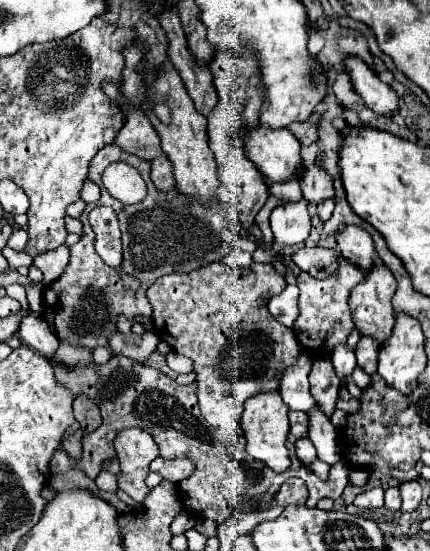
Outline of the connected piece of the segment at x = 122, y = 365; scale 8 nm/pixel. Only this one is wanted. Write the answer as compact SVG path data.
M112 355L112 359L106 365L88 365L84 369L66 369L58 363L54 363L52 357L48 357L56 369L56 379L64 383L74 395L86 393L90 399L96 401L96 405L102 411L102 425L84 435L82 439L82 457L76 459L76 467L80 467L90 479L94 479L100 473L102 461L114 457L114 437L120 429L124 427L142 427L146 429L158 449L162 459L176 459L176 457L186 457L194 463L194 473L180 481L178 493L184 503L184 507L200 517L200 519L212 519L218 525L224 523L236 505L244 505L248 509L264 509L264 505L272 505L272 497L276 497L280 485L288 477L300 477L306 481L308 491L310 491L310 505L316 507L316 503L324 497L328 499L338 499L348 483L348 471L342 463L336 463L330 469L330 481L320 481L308 465L304 465L296 457L295 443L300 437L308 437L308 425L310 417L302 411L290 411L290 433L288 436L287 447L292 455L292 465L284 473L274 473L264 465L262 461L256 461L248 457L248 453L242 449L234 449L232 445L224 445L214 439L212 427L204 425L204 417L200 417L200 407L196 401L196 383L190 385L178 385L174 379L168 375L146 367L138 365L136 361L128 357L118 357Z

